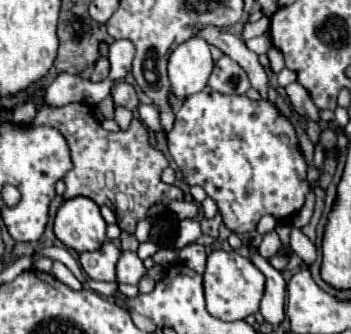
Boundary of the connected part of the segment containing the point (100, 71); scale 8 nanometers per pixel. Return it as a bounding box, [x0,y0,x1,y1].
[90,44,110,82]

